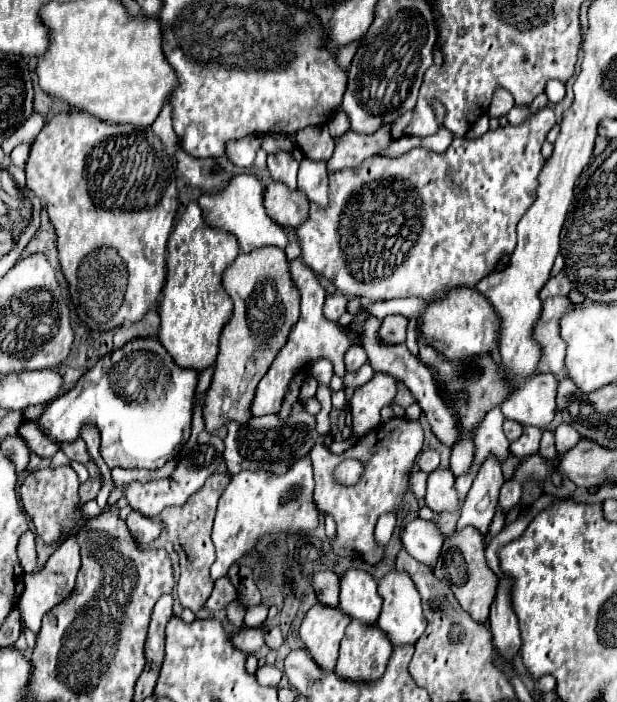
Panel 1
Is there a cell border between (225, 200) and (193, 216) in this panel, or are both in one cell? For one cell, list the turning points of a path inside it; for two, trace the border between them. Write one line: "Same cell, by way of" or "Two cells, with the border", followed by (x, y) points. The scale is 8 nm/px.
Two cells, with the border (199, 205), (204, 212), (205, 220), (209, 223), (209, 226), (216, 226), (237, 237), (240, 253)

